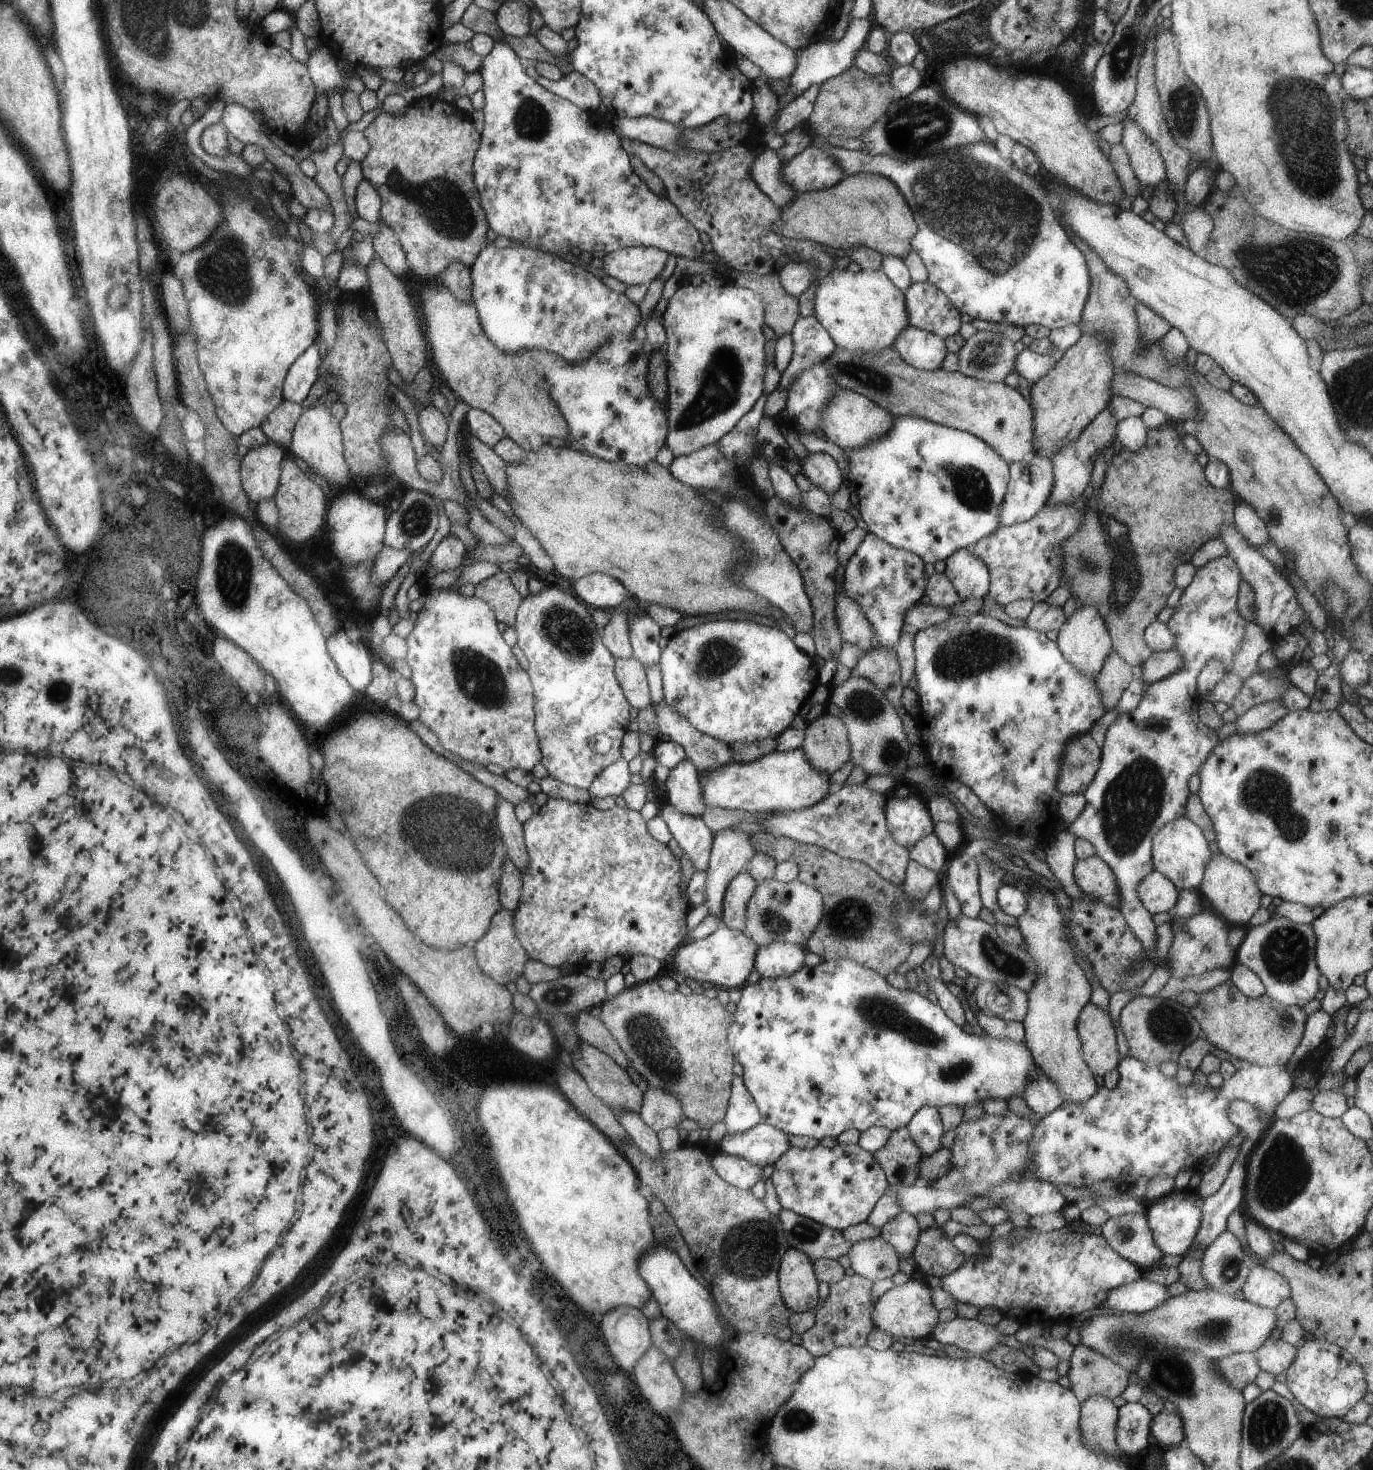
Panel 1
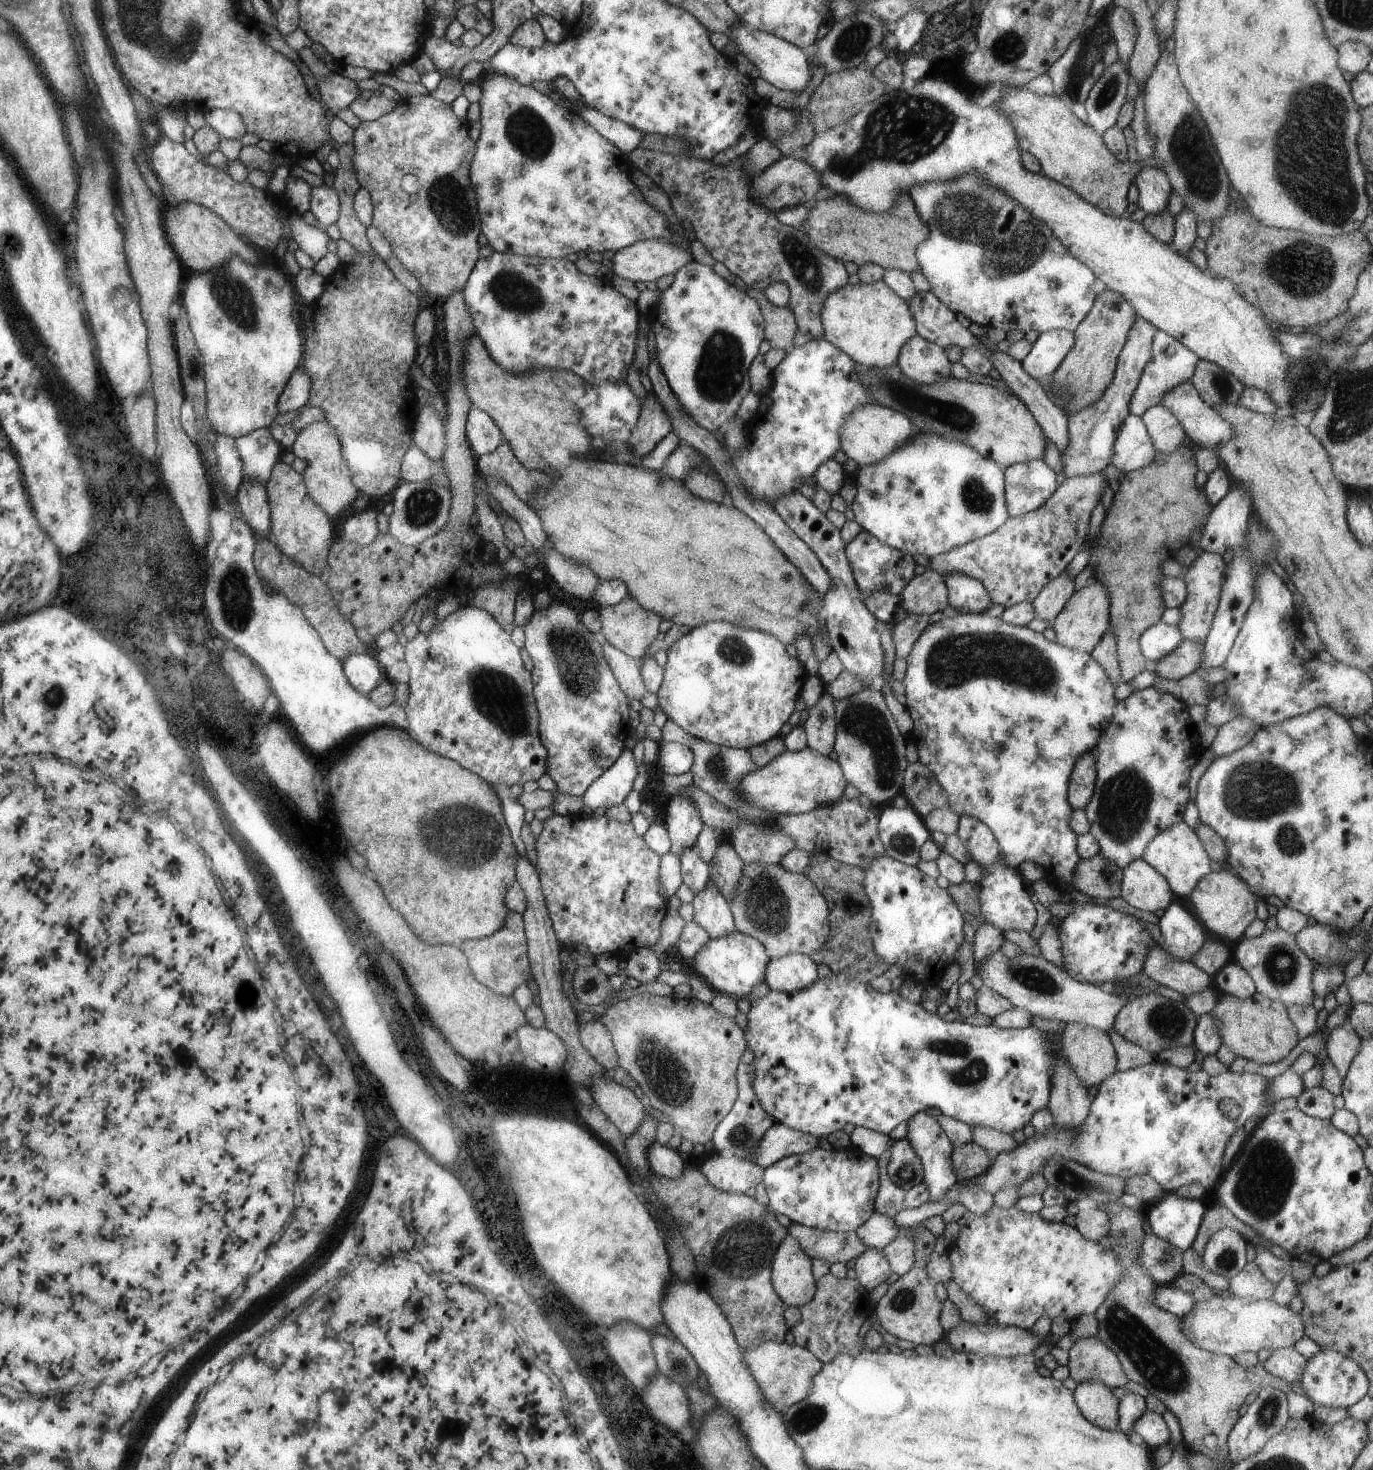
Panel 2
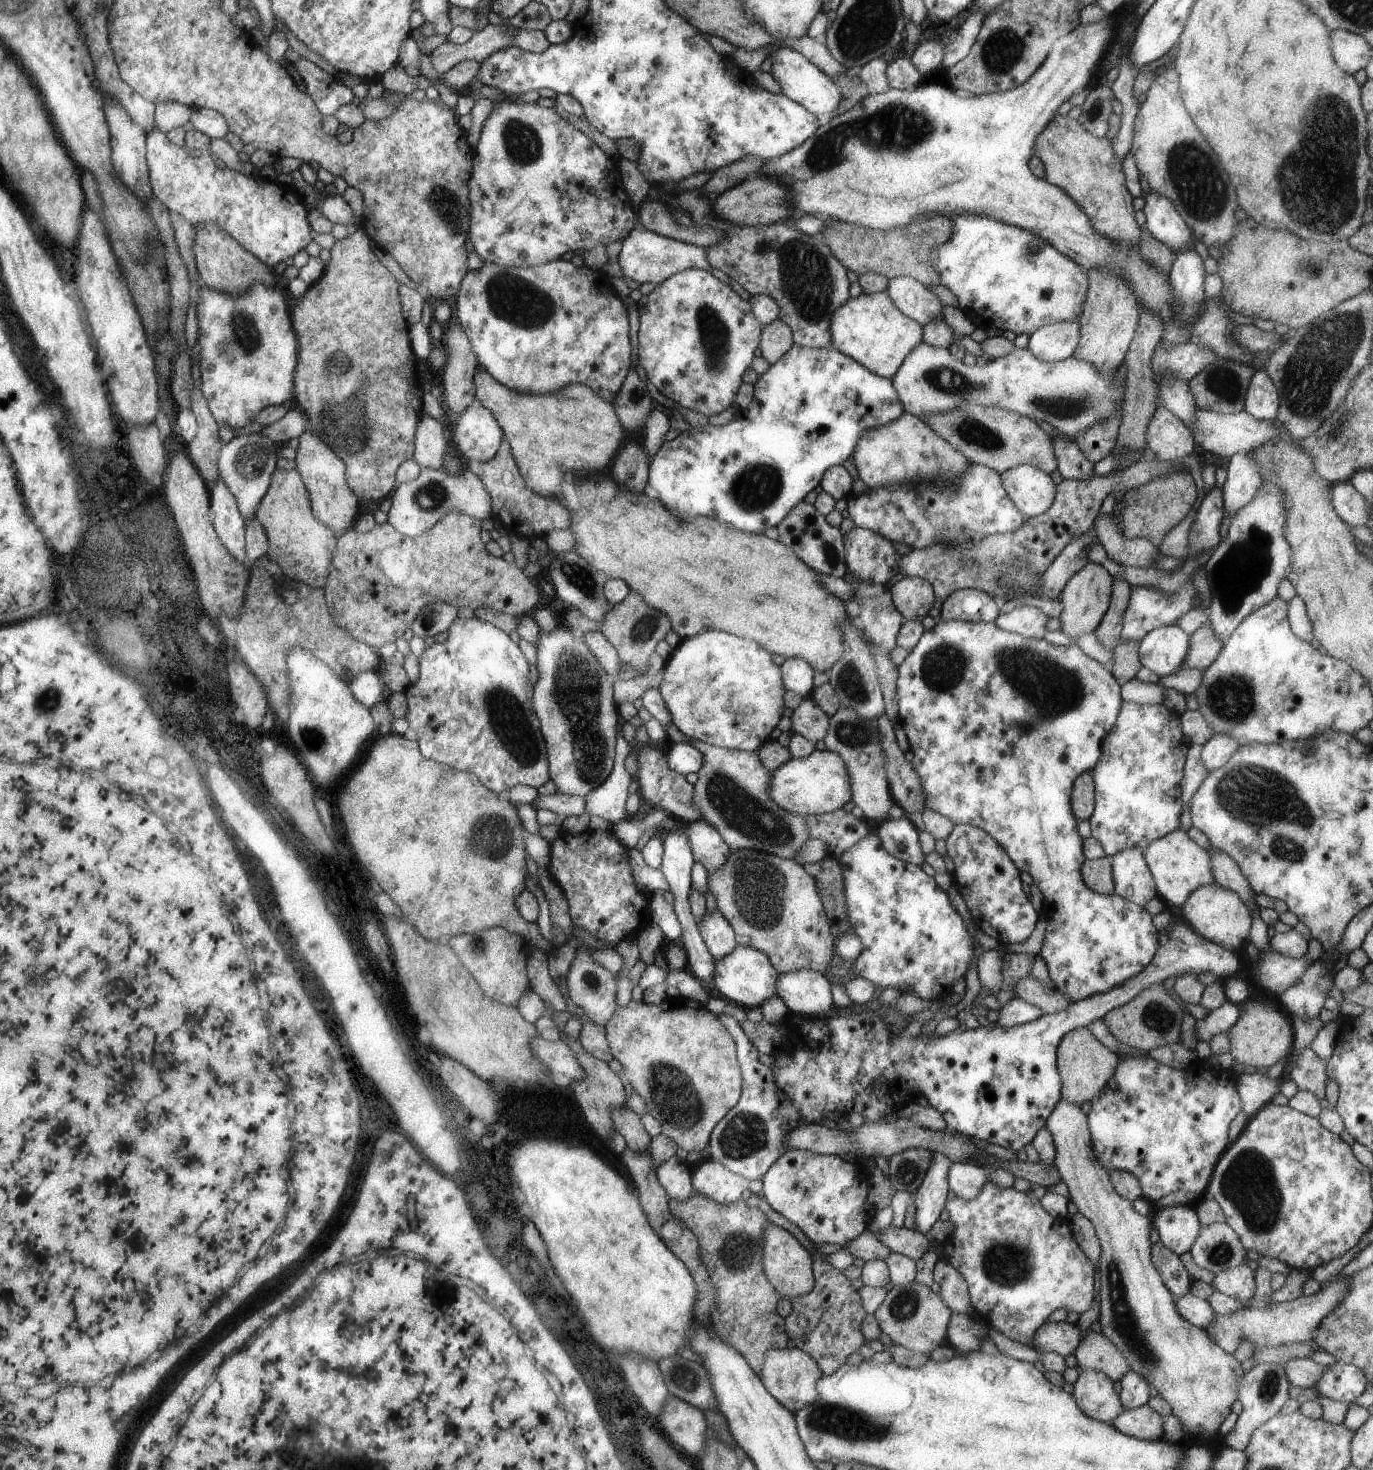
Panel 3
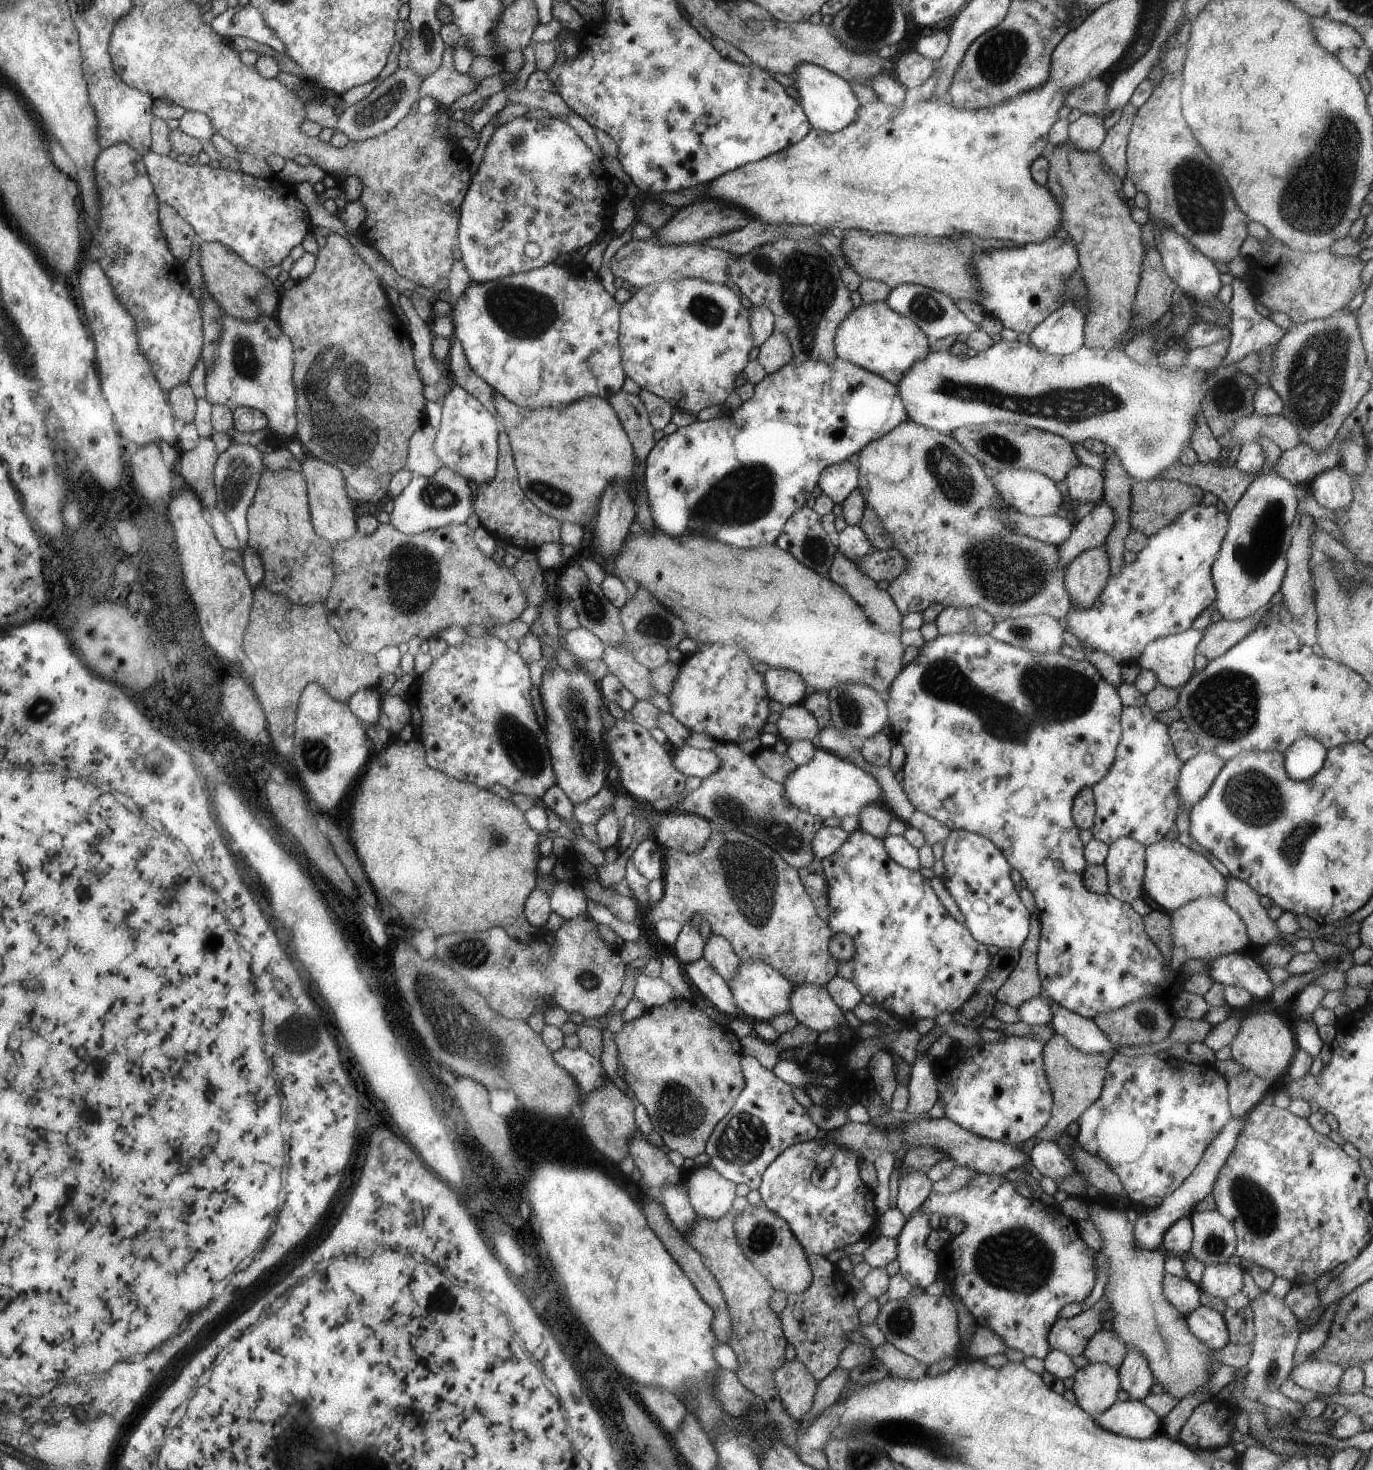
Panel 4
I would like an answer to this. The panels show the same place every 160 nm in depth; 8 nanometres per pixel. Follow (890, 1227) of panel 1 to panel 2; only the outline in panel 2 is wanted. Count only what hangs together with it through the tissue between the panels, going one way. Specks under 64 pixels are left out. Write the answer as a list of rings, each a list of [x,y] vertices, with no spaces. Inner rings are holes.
[[[900,1227],[897,1237],[884,1248],[884,1254],[891,1269],[900,1276],[912,1270],[915,1263],[915,1230],[912,1227]]]

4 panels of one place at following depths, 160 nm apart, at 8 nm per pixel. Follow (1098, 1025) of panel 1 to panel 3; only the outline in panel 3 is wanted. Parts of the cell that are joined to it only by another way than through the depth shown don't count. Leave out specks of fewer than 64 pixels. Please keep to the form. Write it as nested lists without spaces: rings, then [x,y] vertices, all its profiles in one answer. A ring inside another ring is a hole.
[[[1076,1027],[1068,1031],[1057,1048],[1057,1065],[1062,1079],[1062,1099],[1080,1106],[1083,1102],[1097,1099],[1112,1078],[1118,1058],[1118,1054],[1110,1047],[1104,1046],[1088,1027]]]

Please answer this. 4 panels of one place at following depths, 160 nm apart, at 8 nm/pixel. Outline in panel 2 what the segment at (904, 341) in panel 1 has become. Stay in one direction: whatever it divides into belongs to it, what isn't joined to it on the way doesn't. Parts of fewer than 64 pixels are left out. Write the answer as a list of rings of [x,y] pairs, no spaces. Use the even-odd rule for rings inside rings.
[[[916,334],[904,343],[897,360],[903,373],[917,383],[933,385],[940,378],[952,377],[943,348]]]

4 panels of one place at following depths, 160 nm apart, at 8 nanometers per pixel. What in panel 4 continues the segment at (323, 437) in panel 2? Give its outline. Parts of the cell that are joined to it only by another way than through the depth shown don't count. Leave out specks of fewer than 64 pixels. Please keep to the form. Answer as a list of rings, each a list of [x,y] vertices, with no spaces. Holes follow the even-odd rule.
[[[307,453],[301,460],[300,472],[307,479],[308,494],[311,499],[311,518],[320,536],[328,539],[332,544],[352,538],[356,532],[356,514],[350,502],[350,495],[347,493],[343,472],[337,466]]]

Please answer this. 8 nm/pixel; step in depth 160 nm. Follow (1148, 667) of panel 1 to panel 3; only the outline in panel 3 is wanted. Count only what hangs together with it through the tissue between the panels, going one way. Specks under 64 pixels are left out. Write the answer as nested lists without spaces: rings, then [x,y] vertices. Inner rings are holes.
[[[1209,624],[1202,625],[1190,635],[1188,652],[1181,668],[1205,671],[1216,660],[1223,644]]]

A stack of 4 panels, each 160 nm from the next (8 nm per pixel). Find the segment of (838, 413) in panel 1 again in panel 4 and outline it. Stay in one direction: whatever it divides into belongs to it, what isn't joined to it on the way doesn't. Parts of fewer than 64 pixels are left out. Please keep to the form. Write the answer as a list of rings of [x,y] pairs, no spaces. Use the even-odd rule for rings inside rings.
[[[909,418],[901,422],[896,428],[888,431],[882,438],[869,442],[858,453],[858,460],[855,461],[859,472],[859,489],[861,495],[872,507],[878,518],[884,524],[890,536],[894,540],[894,549],[898,549],[907,560],[906,568],[901,574],[890,582],[887,588],[888,594],[892,597],[894,604],[905,617],[908,613],[923,612],[928,606],[942,603],[945,607],[951,606],[954,608],[970,608],[978,607],[987,610],[996,620],[1000,622],[1005,618],[1031,617],[1034,615],[1049,614],[1055,619],[1060,620],[1064,615],[1067,615],[1073,608],[1071,598],[1065,587],[1064,577],[1065,570],[1059,560],[1059,552],[1056,546],[1031,539],[1030,537],[1018,534],[1010,529],[1001,516],[1010,509],[1007,502],[999,495],[996,487],[986,474],[986,466],[984,466],[976,458],[970,456],[949,434],[938,432],[934,429],[929,429],[927,426],[918,424]]]

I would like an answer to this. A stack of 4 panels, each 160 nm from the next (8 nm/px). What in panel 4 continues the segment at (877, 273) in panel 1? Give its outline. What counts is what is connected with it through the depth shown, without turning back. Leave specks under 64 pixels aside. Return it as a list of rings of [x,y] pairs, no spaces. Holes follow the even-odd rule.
[[[884,300],[877,303],[862,302],[859,307],[853,308],[837,326],[834,344],[838,357],[880,375],[897,386],[908,367],[930,352],[931,342],[917,324],[894,312]]]

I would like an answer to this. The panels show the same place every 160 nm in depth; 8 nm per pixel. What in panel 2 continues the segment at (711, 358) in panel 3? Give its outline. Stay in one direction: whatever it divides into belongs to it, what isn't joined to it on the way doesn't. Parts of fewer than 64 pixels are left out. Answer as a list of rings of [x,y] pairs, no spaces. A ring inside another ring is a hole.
[[[688,261],[674,275],[674,282],[662,291],[660,301],[655,304],[656,322],[652,330],[657,357],[679,406],[698,426],[713,433],[736,418],[742,398],[751,390],[749,368],[764,340],[765,316],[759,300],[752,300],[741,288],[728,284],[708,265]]]

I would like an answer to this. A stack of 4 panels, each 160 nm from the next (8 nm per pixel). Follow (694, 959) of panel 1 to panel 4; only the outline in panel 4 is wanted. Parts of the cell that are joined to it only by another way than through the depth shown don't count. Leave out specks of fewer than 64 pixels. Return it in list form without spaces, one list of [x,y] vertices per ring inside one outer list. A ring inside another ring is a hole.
[[[741,961],[735,977],[727,983],[739,1012],[746,1018],[768,1023],[776,1015],[790,1013],[790,996],[794,986],[781,971],[777,971],[767,962]]]

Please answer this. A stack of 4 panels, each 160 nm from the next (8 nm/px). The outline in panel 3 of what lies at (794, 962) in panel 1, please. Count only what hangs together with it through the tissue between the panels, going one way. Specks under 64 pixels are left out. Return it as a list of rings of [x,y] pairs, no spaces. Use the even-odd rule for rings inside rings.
[[[812,969],[779,973],[775,984],[777,996],[784,1000],[790,1014],[818,1018],[835,1004],[831,982],[826,975]]]

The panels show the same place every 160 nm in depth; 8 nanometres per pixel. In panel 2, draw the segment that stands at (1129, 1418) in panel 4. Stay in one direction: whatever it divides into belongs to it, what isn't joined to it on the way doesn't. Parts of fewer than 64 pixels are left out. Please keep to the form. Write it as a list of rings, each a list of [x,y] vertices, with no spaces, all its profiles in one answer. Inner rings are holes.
[[[1148,1410],[1133,1424],[1133,1436],[1150,1448],[1170,1443],[1170,1430],[1164,1417]]]

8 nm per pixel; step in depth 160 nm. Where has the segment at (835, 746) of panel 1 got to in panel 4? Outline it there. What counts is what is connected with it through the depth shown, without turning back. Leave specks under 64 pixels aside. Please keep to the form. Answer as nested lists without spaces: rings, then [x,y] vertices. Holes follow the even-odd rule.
[[[800,704],[784,706],[780,718],[775,723],[777,736],[790,743],[799,740],[814,740],[822,732],[818,716]]]

